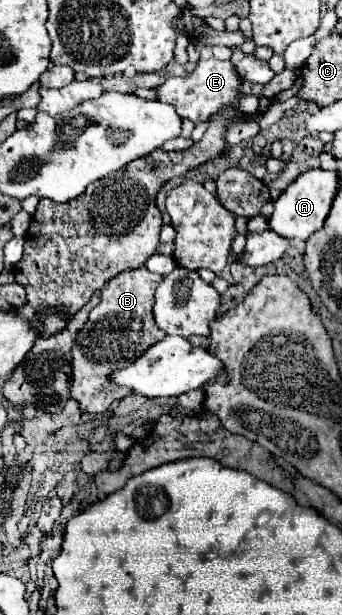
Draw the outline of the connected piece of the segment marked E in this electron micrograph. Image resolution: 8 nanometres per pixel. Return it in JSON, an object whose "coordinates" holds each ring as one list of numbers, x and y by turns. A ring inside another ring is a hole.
{"coordinates":[[208,58,208,60,200,60,192,74,188,74,188,76,172,76,164,84,160,84,156,88,156,100,172,104,180,118,188,118,194,124,208,120,224,104,234,104,240,110,246,110,246,114,254,114,258,110,258,106,260,106,258,98,242,94,238,90,238,86,240,86,240,76,234,70,232,62,228,62,228,60,222,62,222,60,216,60,216,58]]}

